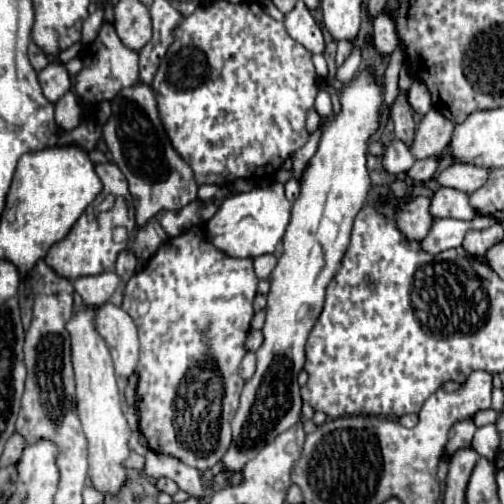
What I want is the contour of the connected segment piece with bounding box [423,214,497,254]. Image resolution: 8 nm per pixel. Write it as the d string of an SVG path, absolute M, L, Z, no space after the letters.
M477 214L473 220L455 220L439 218L431 228L431 234L423 240L423 250L429 254L439 254L449 248L459 248L469 230L483 230L493 226L497 220L493 216Z

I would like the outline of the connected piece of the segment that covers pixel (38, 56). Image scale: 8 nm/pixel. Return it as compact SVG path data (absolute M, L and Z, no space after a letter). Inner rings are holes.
M31 42L29 44L29 60L31 60L31 64L33 64L33 68L39 72L39 70L43 70L47 64L49 64L49 60L47 60L47 56Z

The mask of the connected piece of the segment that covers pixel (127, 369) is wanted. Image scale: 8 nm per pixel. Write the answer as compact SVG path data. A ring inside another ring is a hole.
M105 302L97 310L97 332L111 350L115 372L121 378L129 378L135 372L139 360L137 326L133 318L119 306Z

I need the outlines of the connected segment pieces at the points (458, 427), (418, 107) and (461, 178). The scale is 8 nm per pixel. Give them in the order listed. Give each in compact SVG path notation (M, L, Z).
M471 419L455 422L453 428L449 430L449 440L447 440L447 446L445 446L445 454L451 456L459 448L470 447L476 430L477 427Z
M413 80L413 86L409 90L409 102L411 102L411 108L415 112L419 112L421 116L427 114L433 106L431 106L431 92L429 88L425 86L425 82L421 80Z
M455 162L453 166L449 166L437 176L437 182L441 186L449 186L449 188L457 188L467 194L473 194L477 188L481 188L487 182L487 178L489 178L489 168Z

